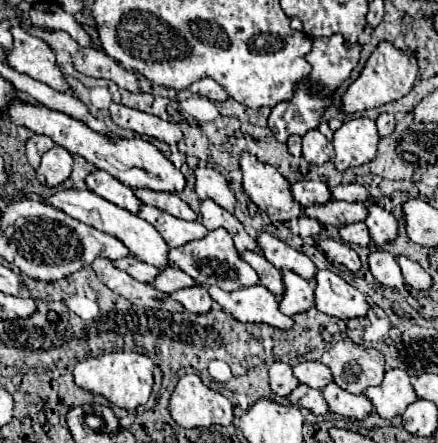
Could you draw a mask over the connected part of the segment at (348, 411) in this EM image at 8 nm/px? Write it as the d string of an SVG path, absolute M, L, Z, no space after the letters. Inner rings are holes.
M329 383L323 387L323 397L329 405L329 411L351 417L351 419L363 419L373 411L373 403L365 395L355 395L345 389L341 389L337 383Z

